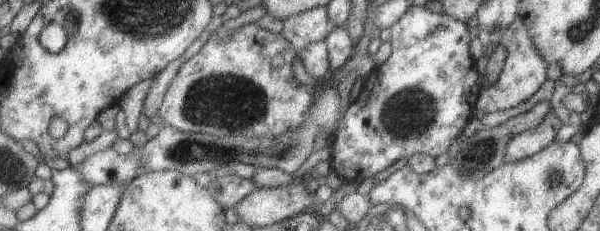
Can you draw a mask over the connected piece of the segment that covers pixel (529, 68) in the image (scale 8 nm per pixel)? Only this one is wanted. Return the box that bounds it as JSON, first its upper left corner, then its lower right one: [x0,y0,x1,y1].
[474,17,547,114]

